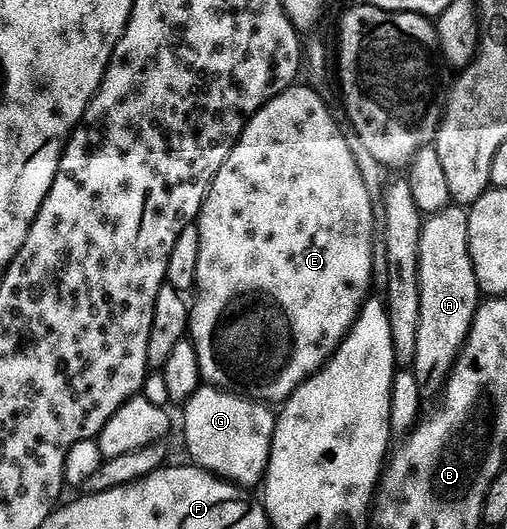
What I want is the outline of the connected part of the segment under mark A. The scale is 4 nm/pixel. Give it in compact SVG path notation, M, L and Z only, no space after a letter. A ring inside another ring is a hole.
M451 206L443 212L433 213L423 223L418 247L418 273L422 290L420 330L413 367L419 373L434 372L439 382L445 381L454 371L458 357L466 346L466 339L470 337L480 303L478 278L470 253L469 222L469 211L462 206Z

